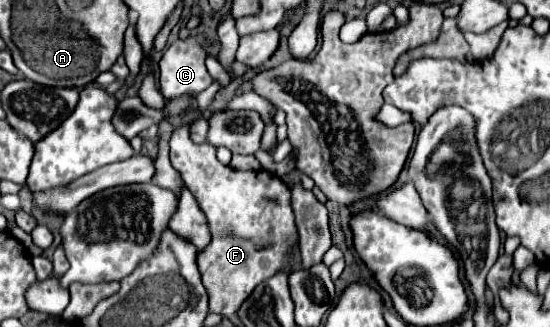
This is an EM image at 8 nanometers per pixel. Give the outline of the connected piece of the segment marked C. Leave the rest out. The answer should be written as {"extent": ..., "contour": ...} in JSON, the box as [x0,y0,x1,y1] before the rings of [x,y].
{"extent":[160,36,212,96],"contour":[[[204,36],[178,40],[162,54],[160,90],[164,96],[198,96],[212,84],[204,58],[210,42]]]}

